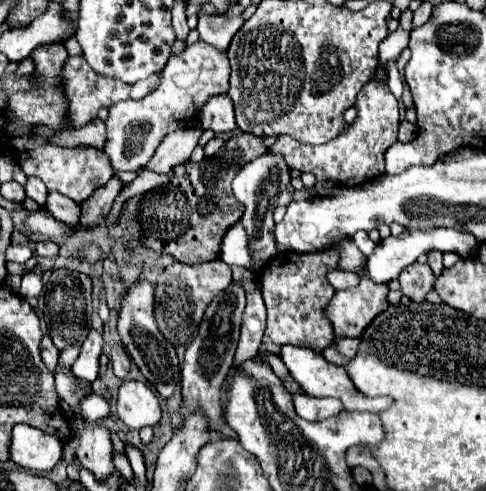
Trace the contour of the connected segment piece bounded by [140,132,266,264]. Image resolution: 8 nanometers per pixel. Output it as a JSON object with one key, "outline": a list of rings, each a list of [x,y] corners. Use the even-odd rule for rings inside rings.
{"outline":[[[240,132],[232,136],[214,158],[204,158],[202,162],[188,160],[176,166],[172,180],[166,186],[148,192],[142,200],[140,222],[146,244],[156,252],[164,250],[166,254],[172,254],[178,262],[184,264],[216,260],[226,230],[244,214],[244,206],[240,206],[240,202],[236,202],[232,196],[230,184],[244,164],[264,152],[266,146],[260,136]]]}

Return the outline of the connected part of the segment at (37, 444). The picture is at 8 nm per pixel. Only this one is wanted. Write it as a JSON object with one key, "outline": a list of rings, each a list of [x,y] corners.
{"outline":[[[18,424],[12,432],[12,446],[10,446],[10,458],[26,468],[36,472],[52,470],[62,456],[62,444],[32,426]]]}

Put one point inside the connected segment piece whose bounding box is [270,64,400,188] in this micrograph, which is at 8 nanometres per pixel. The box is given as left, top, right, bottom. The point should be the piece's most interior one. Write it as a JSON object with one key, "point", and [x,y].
{"point":[356,156]}

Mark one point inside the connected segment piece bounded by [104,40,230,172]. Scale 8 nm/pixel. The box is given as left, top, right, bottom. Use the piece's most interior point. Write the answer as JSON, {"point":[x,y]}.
{"point":[134,128]}

